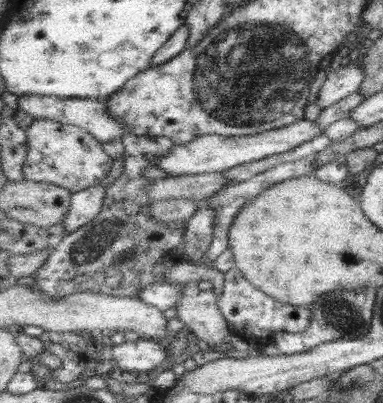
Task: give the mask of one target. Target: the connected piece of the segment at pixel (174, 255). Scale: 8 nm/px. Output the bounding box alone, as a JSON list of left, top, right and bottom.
[34,134,189,299]

